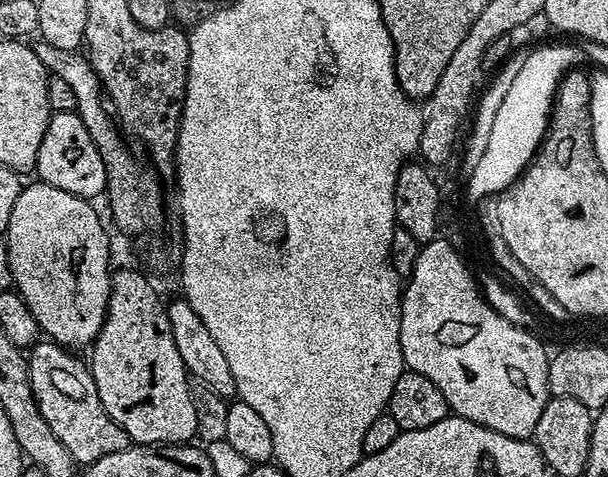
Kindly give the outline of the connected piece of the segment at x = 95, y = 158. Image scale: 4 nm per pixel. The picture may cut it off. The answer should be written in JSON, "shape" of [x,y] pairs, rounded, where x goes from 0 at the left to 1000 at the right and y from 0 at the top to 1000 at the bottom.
{"shape":[[[90,233],[84,239],[79,270],[72,270],[72,296],[66,296],[59,367],[67,382],[86,388],[92,396],[105,396],[105,405],[118,405],[133,417],[155,421],[160,419],[160,409],[163,415],[173,403],[174,356],[171,354],[171,338],[127,233],[113,233],[112,237]]]}

